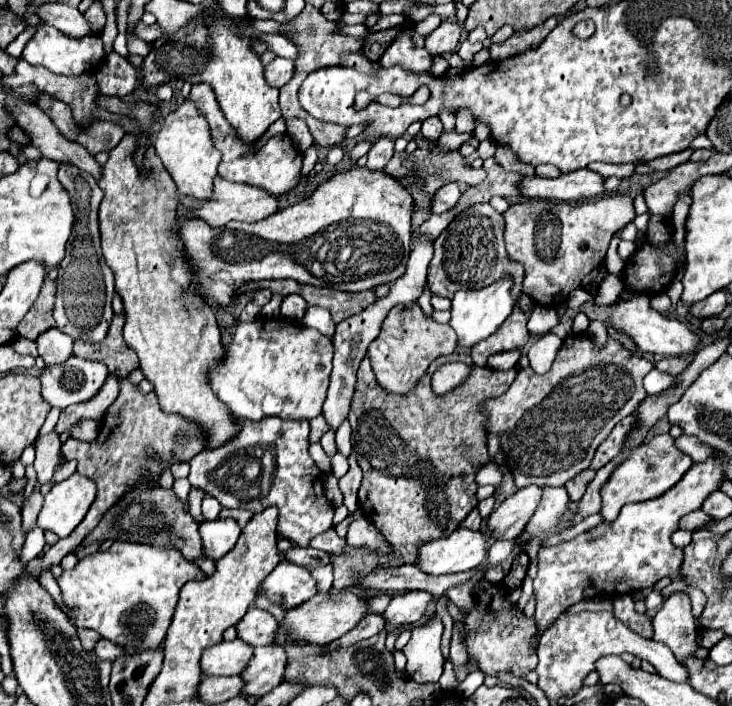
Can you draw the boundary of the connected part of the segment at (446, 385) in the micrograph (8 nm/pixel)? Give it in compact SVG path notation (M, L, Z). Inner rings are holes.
M460 362L443 364L435 374L433 374L433 390L435 394L447 394L455 386L462 384L471 367Z

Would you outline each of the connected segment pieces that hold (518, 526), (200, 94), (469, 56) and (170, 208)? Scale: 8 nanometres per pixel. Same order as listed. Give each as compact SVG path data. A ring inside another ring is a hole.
M527 486L509 496L487 520L487 526L495 530L499 540L509 540L521 534L529 518L535 514L541 502L541 488Z
M195 84L191 88L189 98L197 104L197 108L205 114L209 126L211 126L211 138L215 148L223 154L221 162L219 162L219 176L229 180L229 182L245 182L245 184L253 184L253 186L261 186L267 192L279 196L289 192L293 186L297 186L301 176L301 160L303 154L299 154L299 150L295 148L291 136L285 134L277 134L273 138L269 138L261 148L257 148L257 142L243 142L237 132L233 128L229 128L229 122L225 120L223 112L219 110L219 104L215 100L215 94L211 90L211 86L207 84Z
M465 40L460 44L457 53L465 62L464 68L473 67L473 57L482 48L483 45L481 42L471 43L469 40Z
M127 134L123 140L109 152L109 160L103 166L99 188L105 192L99 206L99 232L101 248L107 266L115 274L115 292L121 296L125 306L125 328L123 338L131 350L139 356L141 372L153 384L153 392L159 398L161 410L165 414L179 414L185 420L197 422L205 430L205 450L215 450L225 442L231 442L241 430L241 420L213 394L209 386L209 370L223 360L225 348L221 342L221 332L215 320L215 314L201 298L189 294L189 264L181 254L181 240L177 238L177 202L179 192L173 178L157 158L155 150L149 148L145 156L145 178L139 178L139 170L131 158L135 148L135 136Z

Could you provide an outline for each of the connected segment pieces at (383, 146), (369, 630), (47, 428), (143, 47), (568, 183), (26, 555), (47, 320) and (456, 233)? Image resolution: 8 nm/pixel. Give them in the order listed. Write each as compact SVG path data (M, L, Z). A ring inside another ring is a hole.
M379 138L367 154L369 156L367 168L373 170L373 172L381 172L393 154L395 154L393 138Z
M369 614L369 616L363 618L361 624L355 626L351 632L347 632L345 636L337 638L335 642L331 642L329 650L341 648L341 646L353 646L353 644L357 644L357 642L361 642L361 640L367 640L367 638L383 632L383 630L385 630L385 618L383 618L383 614Z
M52 407L49 414L46 417L44 425L42 426L41 430L39 431L39 436L45 435L54 430L56 423L59 419L61 413L61 409L57 407Z
M128 31L126 32L126 37L127 47L130 54L138 54L143 58L147 56L151 50L147 42L137 38L136 36L133 37L133 35Z
M573 170L559 178L527 176L521 182L521 192L527 198L545 198L561 202L581 202L605 194L605 178L591 170Z
M35 526L35 528L29 532L29 536L27 536L25 544L23 544L23 550L21 550L21 562L29 562L29 560L37 558L37 554L43 550L43 546L45 546L43 530L41 530L39 526Z
M49 278L43 282L41 286L41 294L37 296L37 302L33 304L33 308L27 312L27 316L23 318L23 322L19 324L19 336L35 340L43 330L55 326L55 320L51 316L53 310L53 300L55 300L55 282L51 282Z
M475 204L461 212L433 242L433 260L429 264L429 288L435 296L453 298L457 290L477 290L491 286L501 278L513 280L513 298L521 294L523 266L509 260L503 244L503 216L491 204Z

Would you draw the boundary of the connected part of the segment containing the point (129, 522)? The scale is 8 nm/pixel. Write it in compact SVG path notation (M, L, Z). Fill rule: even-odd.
M149 474L141 476L141 484L131 488L121 500L109 508L101 522L93 528L93 532L81 542L73 552L87 544L101 544L101 542L137 542L137 544L151 544L151 546L169 546L177 548L185 560L195 562L207 558L201 536L199 536L199 522L183 508L183 500L175 496L173 490L163 486L153 486Z

